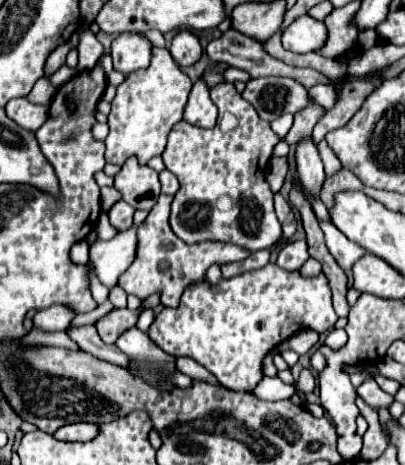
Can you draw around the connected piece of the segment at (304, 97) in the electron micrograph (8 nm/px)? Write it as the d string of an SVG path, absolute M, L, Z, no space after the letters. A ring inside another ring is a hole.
M260 77L246 83L242 93L246 101L254 105L260 119L272 115L284 115L308 107L308 91L302 83L292 77Z

